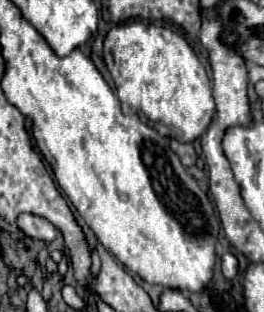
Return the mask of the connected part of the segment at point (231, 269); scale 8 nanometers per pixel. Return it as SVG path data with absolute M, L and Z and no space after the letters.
M232 253L222 255L222 273L226 279L232 279L238 273L238 259Z

